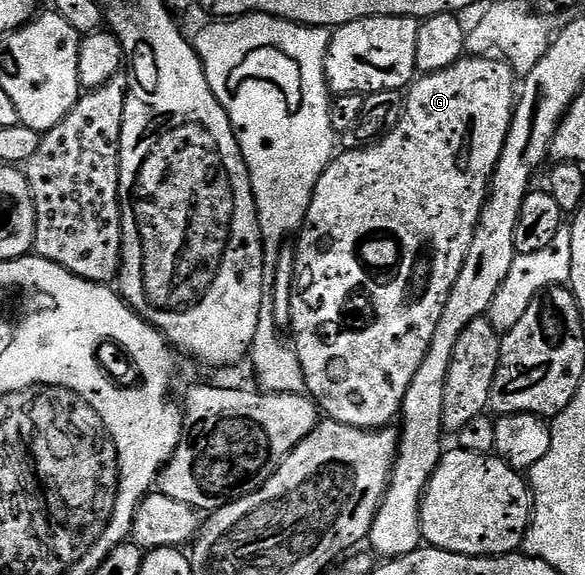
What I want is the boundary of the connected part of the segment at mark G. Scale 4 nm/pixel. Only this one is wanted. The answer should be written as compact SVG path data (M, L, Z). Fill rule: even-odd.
M466 55L461 60L456 61L451 67L447 67L443 71L435 71L434 73L427 73L418 76L414 80L411 88L408 90L405 97L405 111L401 116L401 121L395 127L395 131L391 131L375 145L367 145L358 147L348 151L341 151L334 156L333 160L329 162L329 166L323 171L323 175L319 179L319 183L315 183L315 191L311 195L311 207L307 211L304 223L301 224L299 236L296 238L297 245L295 244L295 256L297 258L297 275L295 278L295 285L293 291L293 298L291 299L291 315L293 316L291 322L291 330L293 329L293 337L291 336L291 344L296 349L299 355L299 363L303 367L303 375L305 376L305 387L308 396L312 397L317 403L317 408L328 420L338 421L344 425L350 425L356 429L383 429L390 424L389 421L398 416L401 411L401 404L407 395L407 387L411 387L411 379L415 379L415 371L419 371L419 365L423 363L423 359L427 355L427 351L431 347L431 335L435 335L435 327L439 327L439 319L443 315L443 307L447 307L447 299L451 295L451 289L455 287L455 281L459 279L459 271L463 271L463 259L467 259L467 251L471 251L471 239L475 239L475 229L479 223L479 215L485 206L485 196L489 194L489 181L493 178L495 167L499 163L499 155L505 146L505 140L509 134L509 128L513 122L513 111L515 108L515 85L513 89L513 81L515 81L515 74L510 62L504 59L498 59L496 56L472 56ZM429 256L429 282L425 285L425 294L422 297L417 297L414 301L409 301L409 284L413 281L413 272L417 269L417 264L420 263L421 257Z

